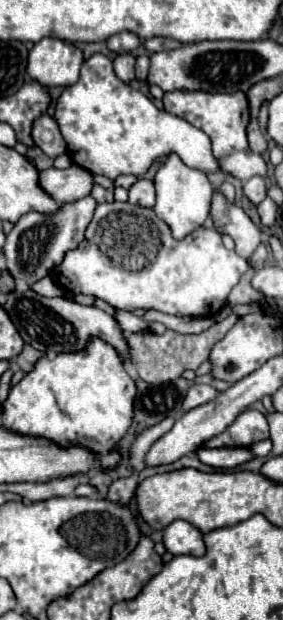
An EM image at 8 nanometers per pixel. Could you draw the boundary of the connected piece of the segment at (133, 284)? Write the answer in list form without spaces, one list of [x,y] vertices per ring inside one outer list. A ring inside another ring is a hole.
[[[113,200],[113,202],[97,204],[95,214],[93,214],[93,220],[91,220],[91,224],[89,224],[87,230],[85,230],[85,240],[87,240],[87,242],[83,242],[83,244],[77,246],[75,250],[69,250],[69,252],[65,254],[65,258],[61,260],[61,264],[55,266],[55,272],[57,272],[57,274],[61,272],[61,274],[59,274],[61,280],[57,280],[57,282],[71,282],[71,292],[81,292],[81,294],[97,296],[97,298],[109,302],[111,306],[123,308],[123,310],[155,308],[155,310],[161,310],[163,314],[173,314],[173,316],[209,316],[209,314],[217,314],[217,312],[225,306],[231,288],[239,282],[241,274],[249,268],[247,260],[243,260],[243,258],[237,256],[233,250],[227,250],[227,248],[223,246],[221,234],[219,234],[215,228],[205,228],[205,226],[201,226],[201,228],[197,228],[193,234],[185,236],[183,240],[175,240],[173,234],[171,234],[171,228],[169,228],[163,220],[157,218],[157,214],[155,214],[153,208],[143,208],[143,206],[137,206],[137,204],[131,204],[131,202],[117,202],[117,200]]]

